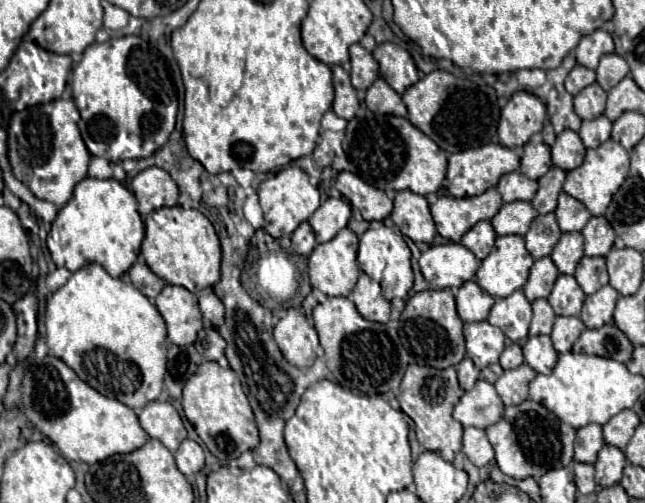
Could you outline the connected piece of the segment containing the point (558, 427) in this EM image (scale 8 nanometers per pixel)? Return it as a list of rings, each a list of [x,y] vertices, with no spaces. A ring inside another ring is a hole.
[[[526,399],[514,407],[506,407],[504,417],[498,423],[490,425],[486,429],[486,435],[496,451],[496,463],[500,471],[514,479],[540,479],[548,469],[568,467],[572,463],[576,429],[562,423],[552,411],[532,399]]]

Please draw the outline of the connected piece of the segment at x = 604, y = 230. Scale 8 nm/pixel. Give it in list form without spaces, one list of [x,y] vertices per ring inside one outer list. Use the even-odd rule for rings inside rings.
[[[590,217],[586,227],[582,229],[584,235],[584,255],[606,255],[614,245],[614,229],[606,221],[606,217]]]

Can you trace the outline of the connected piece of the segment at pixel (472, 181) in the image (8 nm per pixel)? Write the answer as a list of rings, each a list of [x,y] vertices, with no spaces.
[[[486,143],[482,147],[470,149],[470,151],[454,153],[454,155],[448,157],[448,173],[446,173],[448,191],[454,197],[474,197],[474,195],[480,195],[486,189],[494,187],[504,173],[512,173],[518,167],[520,167],[520,157],[512,149],[508,149],[504,145],[498,145],[498,143],[496,145],[494,143]]]

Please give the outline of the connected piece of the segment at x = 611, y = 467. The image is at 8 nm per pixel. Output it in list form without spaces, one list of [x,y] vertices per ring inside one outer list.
[[[604,445],[602,451],[598,453],[598,459],[594,463],[596,467],[596,483],[602,487],[616,485],[622,479],[622,469],[624,469],[624,453],[618,447]]]

